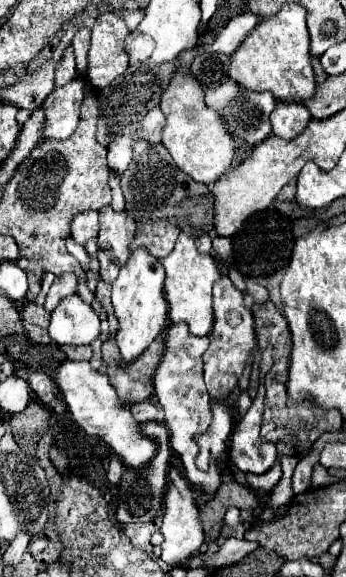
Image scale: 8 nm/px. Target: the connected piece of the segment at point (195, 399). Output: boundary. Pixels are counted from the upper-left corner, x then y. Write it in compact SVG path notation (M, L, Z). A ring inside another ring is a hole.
M172 324L168 328L168 338L166 338L166 350L164 356L156 368L154 374L154 390L158 396L160 406L164 408L164 424L170 432L170 444L172 448L180 454L186 470L186 478L192 484L200 484L204 492L214 494L222 482L220 472L216 464L212 464L206 472L196 468L196 456L198 456L198 444L194 440L196 434L202 434L208 430L212 422L210 414L210 396L204 386L204 376L202 376L202 354L208 350L210 344L210 334L196 338L188 332L186 324Z

